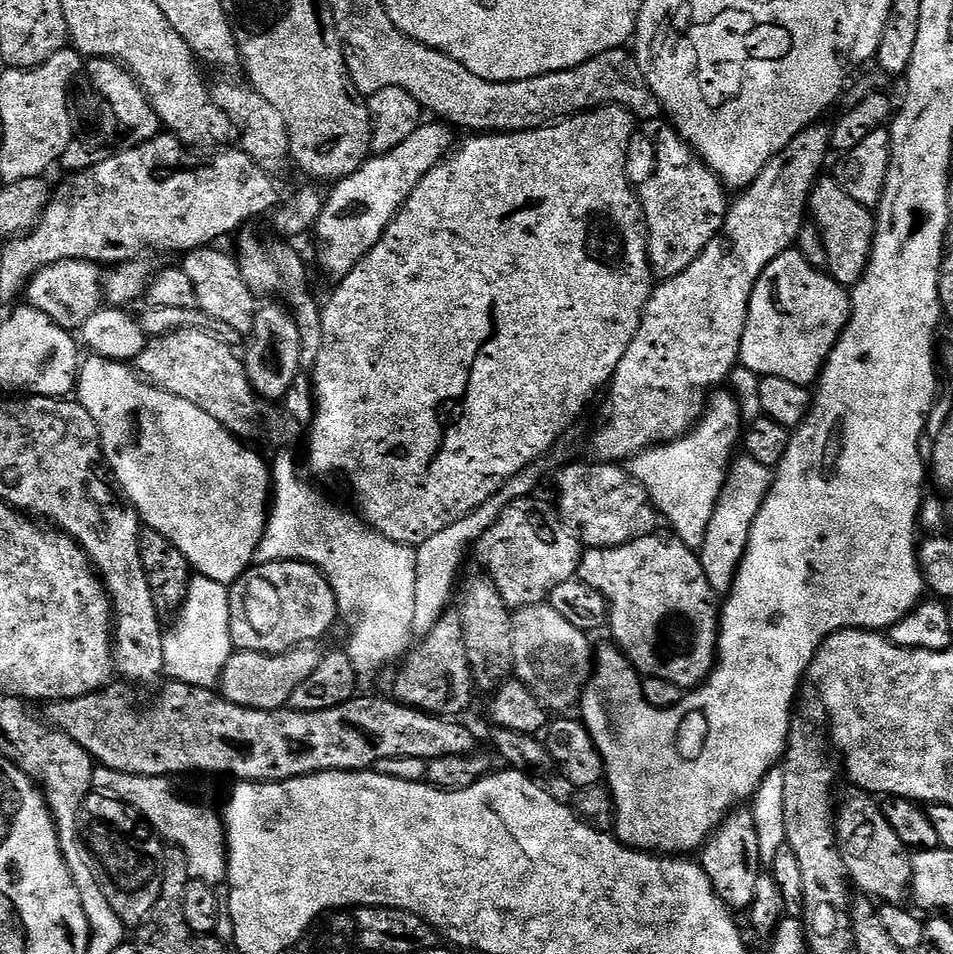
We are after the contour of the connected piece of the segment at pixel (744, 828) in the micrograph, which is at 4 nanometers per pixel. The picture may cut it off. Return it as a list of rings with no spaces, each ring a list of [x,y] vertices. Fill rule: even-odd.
[[[737,806],[725,816],[699,849],[698,863],[727,908],[746,910],[750,902],[754,902],[754,886],[762,871],[762,861],[758,850],[758,826],[754,826],[751,807]]]

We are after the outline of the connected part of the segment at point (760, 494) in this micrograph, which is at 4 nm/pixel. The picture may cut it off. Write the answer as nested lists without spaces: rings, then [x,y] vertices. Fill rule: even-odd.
[[[747,454],[741,455],[741,460],[740,457],[733,459],[728,469],[716,509],[710,518],[710,526],[706,526],[704,544],[698,549],[702,570],[708,575],[710,586],[718,594],[727,594],[732,588],[736,571],[746,554],[754,520],[758,518],[758,512],[768,498],[773,479],[773,469],[762,466],[762,462],[754,462],[754,458]]]

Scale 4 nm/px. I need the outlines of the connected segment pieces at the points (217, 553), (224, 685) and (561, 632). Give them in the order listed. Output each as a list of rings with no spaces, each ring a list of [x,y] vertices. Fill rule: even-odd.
[[[89,355],[87,359],[88,361],[85,359],[79,365],[78,394],[80,392],[80,396],[78,395],[78,403],[87,410],[90,418],[94,418],[94,422],[98,426],[100,444],[104,447],[104,457],[108,459],[108,465],[112,468],[112,473],[116,475],[116,481],[120,483],[120,489],[127,496],[128,501],[136,507],[136,513],[151,531],[162,534],[170,542],[174,542],[174,546],[178,546],[178,550],[182,550],[182,554],[187,558],[188,565],[192,567],[195,575],[205,576],[214,582],[230,586],[240,575],[253,567],[256,551],[268,526],[270,468],[266,460],[264,464],[263,458],[252,449],[255,447],[249,446],[239,436],[227,432],[222,426],[222,422],[210,418],[210,414],[206,414],[206,410],[198,410],[198,406],[194,406],[194,402],[186,402],[186,398],[178,398],[166,390],[149,384],[136,371],[135,367],[118,360],[107,360],[101,356]]]
[[[301,646],[276,656],[267,656],[265,652],[233,651],[220,676],[219,691],[227,700],[243,708],[267,712],[283,709],[291,701],[294,690],[314,674],[314,666],[318,666],[322,655],[321,649],[316,648],[319,647]]]
[[[546,602],[519,609],[512,618],[512,633],[515,679],[531,688],[545,709],[556,714],[567,713],[564,712],[567,708],[575,709],[582,695],[582,682],[589,679],[594,667],[594,644],[588,641],[589,633],[570,626]]]

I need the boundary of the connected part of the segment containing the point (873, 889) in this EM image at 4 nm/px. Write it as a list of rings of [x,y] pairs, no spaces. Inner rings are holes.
[[[863,790],[852,791],[856,792],[850,793],[841,804],[839,801],[834,812],[836,845],[840,848],[848,879],[873,901],[888,906],[903,905],[904,899],[909,899],[912,887],[912,856],[909,849],[905,848],[902,838],[894,834],[890,822],[886,822],[879,803]]]

